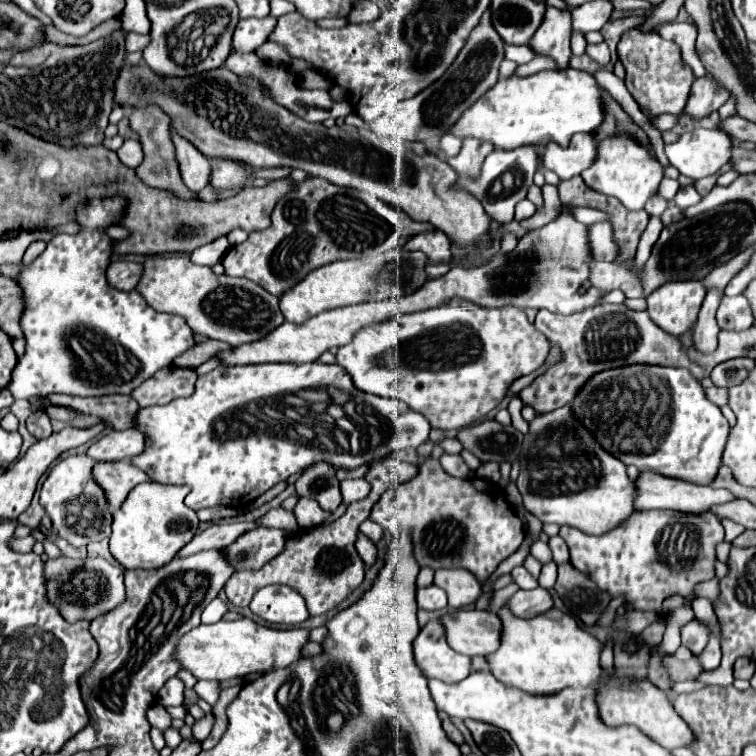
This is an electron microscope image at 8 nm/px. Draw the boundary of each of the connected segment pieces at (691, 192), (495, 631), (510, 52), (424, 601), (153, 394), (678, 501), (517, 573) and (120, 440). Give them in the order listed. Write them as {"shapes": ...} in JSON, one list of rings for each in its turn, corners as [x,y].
{"shapes":[[[[688,185],[688,187],[680,187],[680,189],[678,189],[678,193],[676,193],[676,197],[674,197],[674,203],[676,203],[680,209],[686,209],[686,207],[690,207],[690,205],[696,205],[700,199],[702,199],[702,197],[698,195],[698,191],[696,191],[692,185]]],[[[458,609],[440,617],[448,645],[462,655],[488,655],[500,645],[500,619],[496,613]]],[[[506,45],[506,59],[512,59],[514,63],[522,65],[532,61],[536,55],[536,51],[532,51],[532,47],[528,45]]],[[[436,585],[418,589],[416,601],[418,601],[418,607],[426,609],[426,611],[438,611],[438,609],[444,609],[448,605],[446,593],[440,587],[436,587]]],[[[166,367],[160,369],[156,375],[144,381],[144,385],[138,385],[132,397],[142,405],[166,405],[172,399],[178,397],[190,397],[194,393],[196,383],[196,371],[194,369],[180,369],[180,367]]],[[[642,471],[636,477],[636,481],[634,481],[634,489],[636,489],[636,509],[638,511],[646,511],[646,509],[674,509],[674,511],[682,511],[682,513],[704,513],[712,505],[718,505],[718,503],[734,499],[724,489],[712,489],[710,485],[702,487],[702,485],[686,483],[686,481],[680,481],[680,479],[670,479],[670,477],[652,473],[652,471]]],[[[514,567],[512,577],[520,589],[536,589],[538,587],[538,581],[524,567]]],[[[108,431],[98,441],[92,443],[88,455],[96,461],[122,461],[144,453],[144,433],[142,431]]]]}

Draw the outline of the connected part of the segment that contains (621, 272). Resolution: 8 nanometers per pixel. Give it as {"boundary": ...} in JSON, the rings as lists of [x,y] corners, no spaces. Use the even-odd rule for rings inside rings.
{"boundary":[[[590,261],[590,283],[602,293],[610,293],[614,289],[620,289],[626,297],[644,297],[642,295],[642,285],[638,279],[638,271],[632,273],[632,261],[624,265],[614,265],[614,263],[596,263]]]}

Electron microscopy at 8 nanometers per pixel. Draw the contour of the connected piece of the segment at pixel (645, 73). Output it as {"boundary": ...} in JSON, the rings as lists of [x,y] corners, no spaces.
{"boundary":[[[630,29],[618,43],[618,57],[626,67],[626,87],[646,117],[682,113],[696,77],[682,61],[680,48],[675,43],[662,39],[656,31],[642,33],[640,29]]]}

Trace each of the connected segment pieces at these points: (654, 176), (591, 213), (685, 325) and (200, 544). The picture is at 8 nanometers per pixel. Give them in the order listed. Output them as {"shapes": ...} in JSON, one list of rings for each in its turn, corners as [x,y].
{"shapes":[[[[620,133],[620,135],[612,135],[598,143],[596,159],[592,167],[588,167],[582,173],[582,179],[594,191],[616,197],[624,203],[626,209],[638,211],[638,209],[644,209],[646,201],[656,193],[662,173],[664,173],[662,165],[652,157],[652,153],[644,145],[640,145],[628,133]]],[[[570,207],[570,213],[572,213],[572,217],[578,223],[584,223],[584,225],[592,225],[592,223],[598,223],[598,221],[606,221],[604,213],[594,211],[594,209],[586,209],[586,207]]],[[[672,281],[672,283],[666,283],[646,299],[646,303],[650,307],[648,315],[660,329],[664,329],[666,333],[670,333],[674,337],[680,337],[694,327],[700,305],[704,301],[704,295],[706,295],[706,289],[700,281]]],[[[224,521],[224,523],[214,523],[214,525],[210,525],[206,531],[198,533],[176,557],[186,557],[186,555],[192,555],[192,553],[204,551],[204,549],[228,547],[228,545],[232,545],[232,541],[236,541],[240,535],[244,535],[246,531],[252,531],[252,529],[256,529],[256,527],[258,527],[256,521],[244,521],[244,523]]]]}

